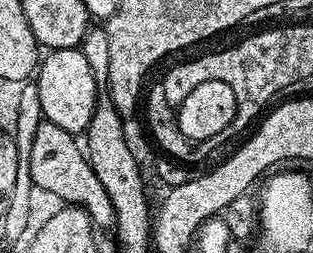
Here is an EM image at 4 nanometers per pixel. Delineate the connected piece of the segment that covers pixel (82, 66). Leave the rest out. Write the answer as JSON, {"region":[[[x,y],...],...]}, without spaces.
{"region":[[[81,47],[47,51],[36,69],[36,83],[44,120],[55,123],[66,132],[85,133],[92,122],[92,114],[98,107],[100,82],[92,74],[92,66],[88,66],[88,58]]]}

